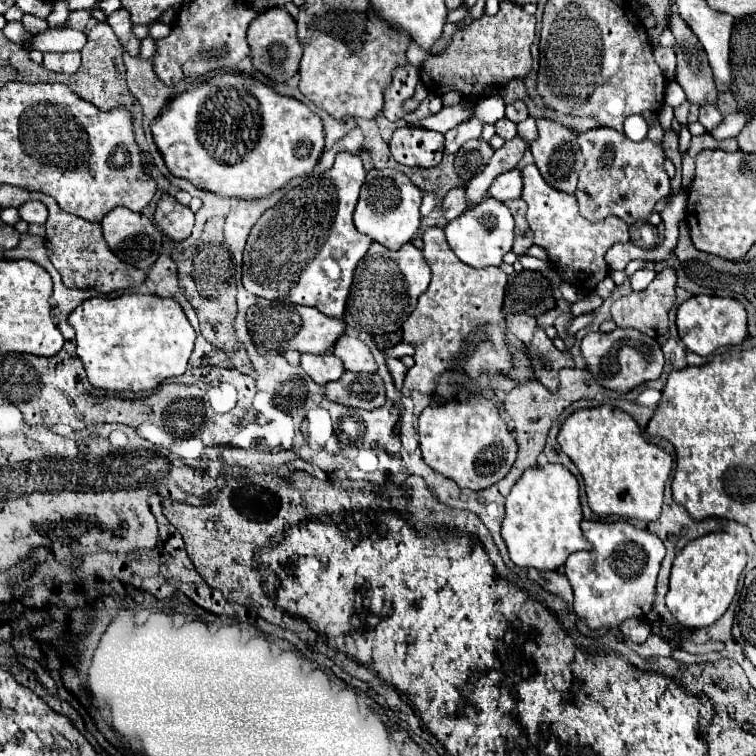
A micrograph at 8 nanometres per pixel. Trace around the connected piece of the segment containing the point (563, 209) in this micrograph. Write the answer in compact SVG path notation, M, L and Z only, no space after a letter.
M534 163L526 165L522 169L522 179L524 179L522 199L528 203L526 219L528 219L530 229L534 233L534 245L546 247L548 259L556 265L556 269L564 281L578 287L580 291L592 291L598 285L598 281L602 281L608 275L604 253L614 243L628 243L630 241L628 225L622 223L622 219L618 219L614 215L606 217L600 223L586 221L578 211L576 197L550 187L542 179L542 175Z

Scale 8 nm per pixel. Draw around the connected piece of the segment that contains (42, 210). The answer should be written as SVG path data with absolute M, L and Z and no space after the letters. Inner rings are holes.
M26 201L24 205L18 207L20 211L20 217L26 221L26 223L44 223L46 217L48 217L48 211L46 211L46 205L44 203L38 203L38 201Z

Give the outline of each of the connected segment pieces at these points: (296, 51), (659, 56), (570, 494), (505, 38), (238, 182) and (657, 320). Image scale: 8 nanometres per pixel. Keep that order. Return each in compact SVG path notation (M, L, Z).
M270 7L260 13L248 27L248 45L252 49L254 67L276 83L284 83L298 73L302 47L296 39L296 21L284 11L284 7Z
M656 47L654 49L654 57L658 61L658 65L662 67L666 79L670 81L672 79L672 63L676 63L676 55L672 49L666 49L666 47Z
M546 465L528 469L506 497L506 515L502 521L502 539L506 541L510 559L518 567L534 567L540 571L558 571L574 551L590 547L580 531L582 509L576 477L562 465Z
M503 1L495 15L490 17L484 14L464 29L458 29L452 37L450 47L442 55L430 57L422 65L422 83L434 95L444 95L452 89L458 89L466 97L482 95L488 85L504 85L514 77L526 77L532 66L530 48L534 41L534 27L534 15L530 17L516 3Z
M242 73L214 75L204 83L190 85L152 123L152 135L172 175L188 179L198 189L240 199L262 199L294 177L312 173L324 151L322 119L306 103L278 95L272 87Z
M674 267L662 269L656 279L644 291L632 291L630 295L614 301L612 305L612 319L622 329L638 329L654 339L662 337L668 331L668 313L676 303L676 281L678 271Z

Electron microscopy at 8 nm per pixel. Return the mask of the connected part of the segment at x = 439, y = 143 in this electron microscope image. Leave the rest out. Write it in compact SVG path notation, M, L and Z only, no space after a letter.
M414 125L398 127L390 139L390 153L402 165L434 167L440 163L440 159L444 155L444 135L438 131L426 131L424 127L414 127Z

